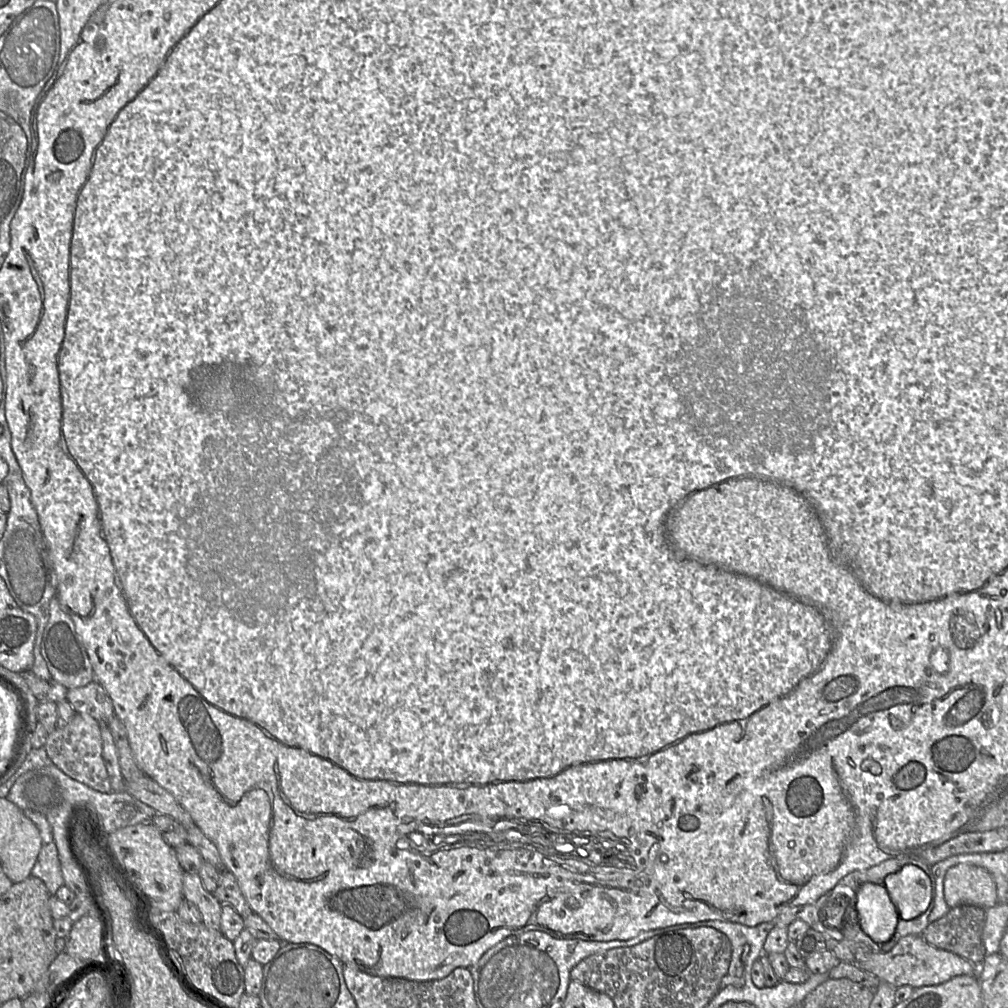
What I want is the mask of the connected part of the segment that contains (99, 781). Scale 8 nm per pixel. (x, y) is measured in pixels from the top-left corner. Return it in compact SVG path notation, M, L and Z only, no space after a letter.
M76 712L64 727L57 727L47 735L44 748L52 763L71 778L102 793L112 792L103 759L100 722L86 713Z

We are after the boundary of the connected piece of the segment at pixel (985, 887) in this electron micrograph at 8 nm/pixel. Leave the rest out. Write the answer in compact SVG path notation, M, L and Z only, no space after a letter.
M960 863L950 867L945 874L943 892L950 908L968 904L987 909L998 903L992 875L972 864Z

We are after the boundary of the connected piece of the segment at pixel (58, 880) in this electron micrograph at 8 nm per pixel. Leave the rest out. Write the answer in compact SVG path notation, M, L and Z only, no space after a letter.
M54 842L42 845L31 875L45 883L50 895L55 895L56 891L64 885L58 849Z

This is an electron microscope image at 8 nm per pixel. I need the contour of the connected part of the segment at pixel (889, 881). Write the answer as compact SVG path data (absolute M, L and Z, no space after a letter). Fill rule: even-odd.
M906 864L899 871L887 875L884 886L899 917L904 920L924 913L933 900L932 880L916 865Z

